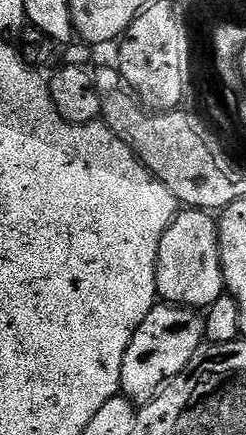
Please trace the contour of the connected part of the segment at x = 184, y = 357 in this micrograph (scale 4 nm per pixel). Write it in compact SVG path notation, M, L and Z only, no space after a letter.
M156 305L149 317L141 321L141 329L133 333L129 349L125 349L119 382L122 394L132 403L142 405L158 395L161 388L167 386L171 380L176 379L204 346L203 320L204 316L198 310L189 307Z

